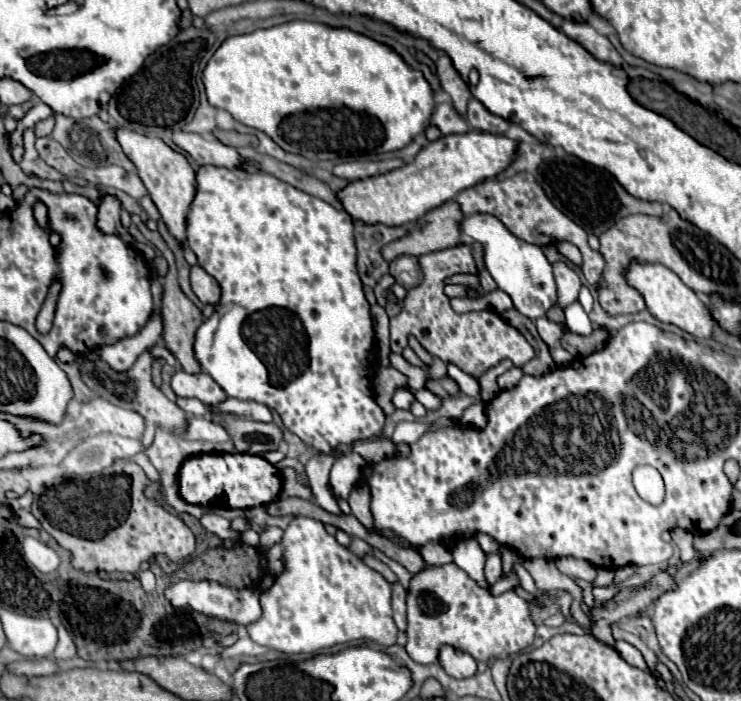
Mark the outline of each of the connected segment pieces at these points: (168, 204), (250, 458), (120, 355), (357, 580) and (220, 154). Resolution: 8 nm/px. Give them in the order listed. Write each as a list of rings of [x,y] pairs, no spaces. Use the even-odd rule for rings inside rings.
[[[130,129],[118,131],[118,141],[124,149],[124,153],[134,161],[138,167],[138,175],[142,183],[148,189],[148,195],[152,197],[164,225],[168,227],[170,235],[178,241],[178,245],[186,245],[186,223],[188,223],[188,207],[192,205],[192,199],[196,197],[196,173],[192,165],[176,151],[172,151],[162,139],[158,137],[146,137]]]
[[[208,453],[196,455],[182,463],[178,471],[178,493],[186,503],[202,507],[234,507],[252,509],[268,505],[280,493],[280,473],[264,457],[258,455],[230,455],[230,453]]]
[[[152,315],[152,319],[146,323],[146,327],[126,339],[120,339],[112,345],[102,345],[98,349],[98,355],[116,371],[126,371],[132,367],[136,357],[144,353],[162,333],[162,319],[160,315]]]
[[[294,517],[284,531],[282,547],[286,573],[276,577],[272,589],[260,593],[262,617],[246,627],[252,641],[284,653],[312,653],[354,639],[370,639],[384,647],[396,643],[398,629],[394,625],[390,609],[390,585],[376,571],[366,567],[362,559],[342,547],[336,537],[328,535],[320,521]]]
[[[178,131],[172,135],[172,141],[182,151],[186,151],[198,165],[214,165],[214,167],[226,167],[226,169],[234,169],[242,165],[240,153],[234,147],[222,145],[218,139],[202,137],[198,133]]]

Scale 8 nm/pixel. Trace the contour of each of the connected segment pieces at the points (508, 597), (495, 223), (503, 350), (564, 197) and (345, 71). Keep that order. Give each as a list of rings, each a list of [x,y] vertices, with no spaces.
[[[454,563],[442,567],[426,567],[412,577],[408,603],[408,643],[406,651],[416,663],[438,663],[442,645],[452,647],[482,647],[486,659],[508,657],[532,645],[536,625],[530,619],[530,605],[514,591],[492,597],[480,589]]]
[[[484,213],[468,215],[458,223],[458,227],[462,235],[482,245],[486,271],[496,281],[498,289],[506,291],[512,297],[518,313],[530,319],[538,319],[544,317],[544,313],[552,305],[558,303],[558,289],[552,275],[552,265],[538,245],[526,243],[520,237],[512,235],[512,231],[508,231],[508,227],[504,227],[504,223],[500,223],[500,219],[496,219],[494,215],[484,215]]]
[[[458,243],[456,247],[448,247],[442,251],[422,255],[420,263],[426,263],[424,265],[426,279],[418,287],[406,293],[400,315],[390,319],[390,349],[392,352],[401,354],[408,346],[408,337],[414,335],[430,355],[440,357],[444,363],[458,365],[464,373],[472,377],[482,375],[486,369],[498,365],[502,359],[512,359],[520,367],[534,357],[534,349],[524,339],[524,335],[496,311],[486,309],[486,311],[470,311],[470,313],[458,315],[450,307],[450,299],[444,295],[444,287],[446,287],[444,279],[458,275],[458,273],[472,273],[472,275],[480,273],[472,253],[468,253],[466,243]]]
[[[560,153],[554,159],[544,161],[536,169],[536,181],[548,195],[548,199],[564,213],[568,215],[574,223],[582,225],[584,231],[600,235],[612,225],[616,225],[622,217],[632,215],[632,213],[644,213],[652,217],[662,215],[662,205],[660,203],[650,203],[632,197],[624,187],[604,169],[598,169],[594,165],[588,165],[574,155]]]
[[[290,21],[290,23],[274,25],[274,27],[268,27],[268,29],[258,29],[254,33],[232,35],[228,39],[224,39],[224,43],[216,49],[216,55],[212,55],[212,59],[206,63],[206,67],[202,71],[202,83],[204,83],[204,89],[206,89],[208,103],[212,107],[224,109],[236,121],[266,133],[284,151],[302,155],[302,157],[312,159],[312,161],[328,161],[328,159],[336,159],[336,157],[338,159],[356,159],[356,157],[370,157],[370,155],[402,149],[418,133],[424,133],[424,129],[428,127],[430,113],[434,109],[432,89],[426,83],[426,79],[422,77],[422,73],[410,69],[402,61],[402,57],[396,55],[390,47],[384,47],[384,45],[380,45],[380,43],[376,43],[376,41],[364,37],[364,35],[358,35],[358,33],[350,31],[350,29],[330,29],[330,27],[326,27],[322,23],[314,23],[314,21]]]

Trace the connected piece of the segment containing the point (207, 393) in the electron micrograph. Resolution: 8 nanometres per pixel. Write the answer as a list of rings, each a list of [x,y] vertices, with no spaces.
[[[176,369],[170,385],[178,397],[196,397],[206,405],[216,405],[226,399],[226,393],[220,389],[220,385],[206,373],[192,375],[182,369]]]

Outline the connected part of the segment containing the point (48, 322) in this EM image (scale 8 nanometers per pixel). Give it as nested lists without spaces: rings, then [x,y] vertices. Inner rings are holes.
[[[53,280],[48,295],[36,319],[36,328],[40,333],[48,333],[52,328],[56,303],[61,290],[61,282]]]

